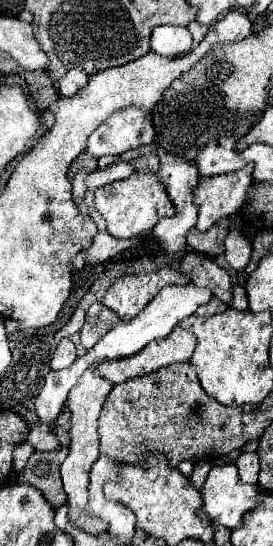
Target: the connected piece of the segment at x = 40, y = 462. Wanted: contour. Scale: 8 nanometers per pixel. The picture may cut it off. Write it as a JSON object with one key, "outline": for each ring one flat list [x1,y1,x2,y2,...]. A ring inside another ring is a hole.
{"outline":[[59,447,55,451,35,451,23,469,23,479,37,487,53,507,61,507,67,501,59,477,59,467,67,453,69,447]]}

